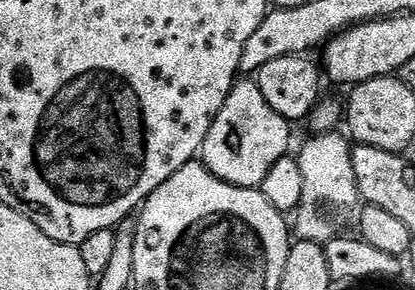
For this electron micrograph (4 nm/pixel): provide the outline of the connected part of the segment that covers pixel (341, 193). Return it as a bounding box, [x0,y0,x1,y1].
[292,131,359,243]

